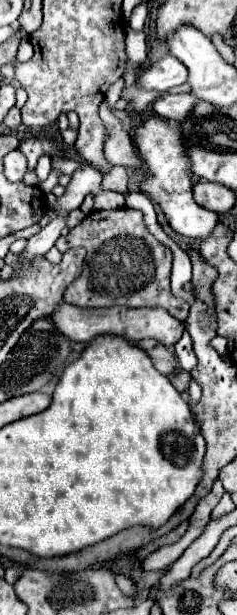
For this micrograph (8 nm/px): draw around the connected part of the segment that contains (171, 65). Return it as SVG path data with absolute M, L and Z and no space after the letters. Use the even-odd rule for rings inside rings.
M167 55L159 59L157 63L151 63L143 73L137 75L135 85L145 91L155 91L155 93L167 93L169 89L183 85L185 83L185 65L175 59L173 55Z

